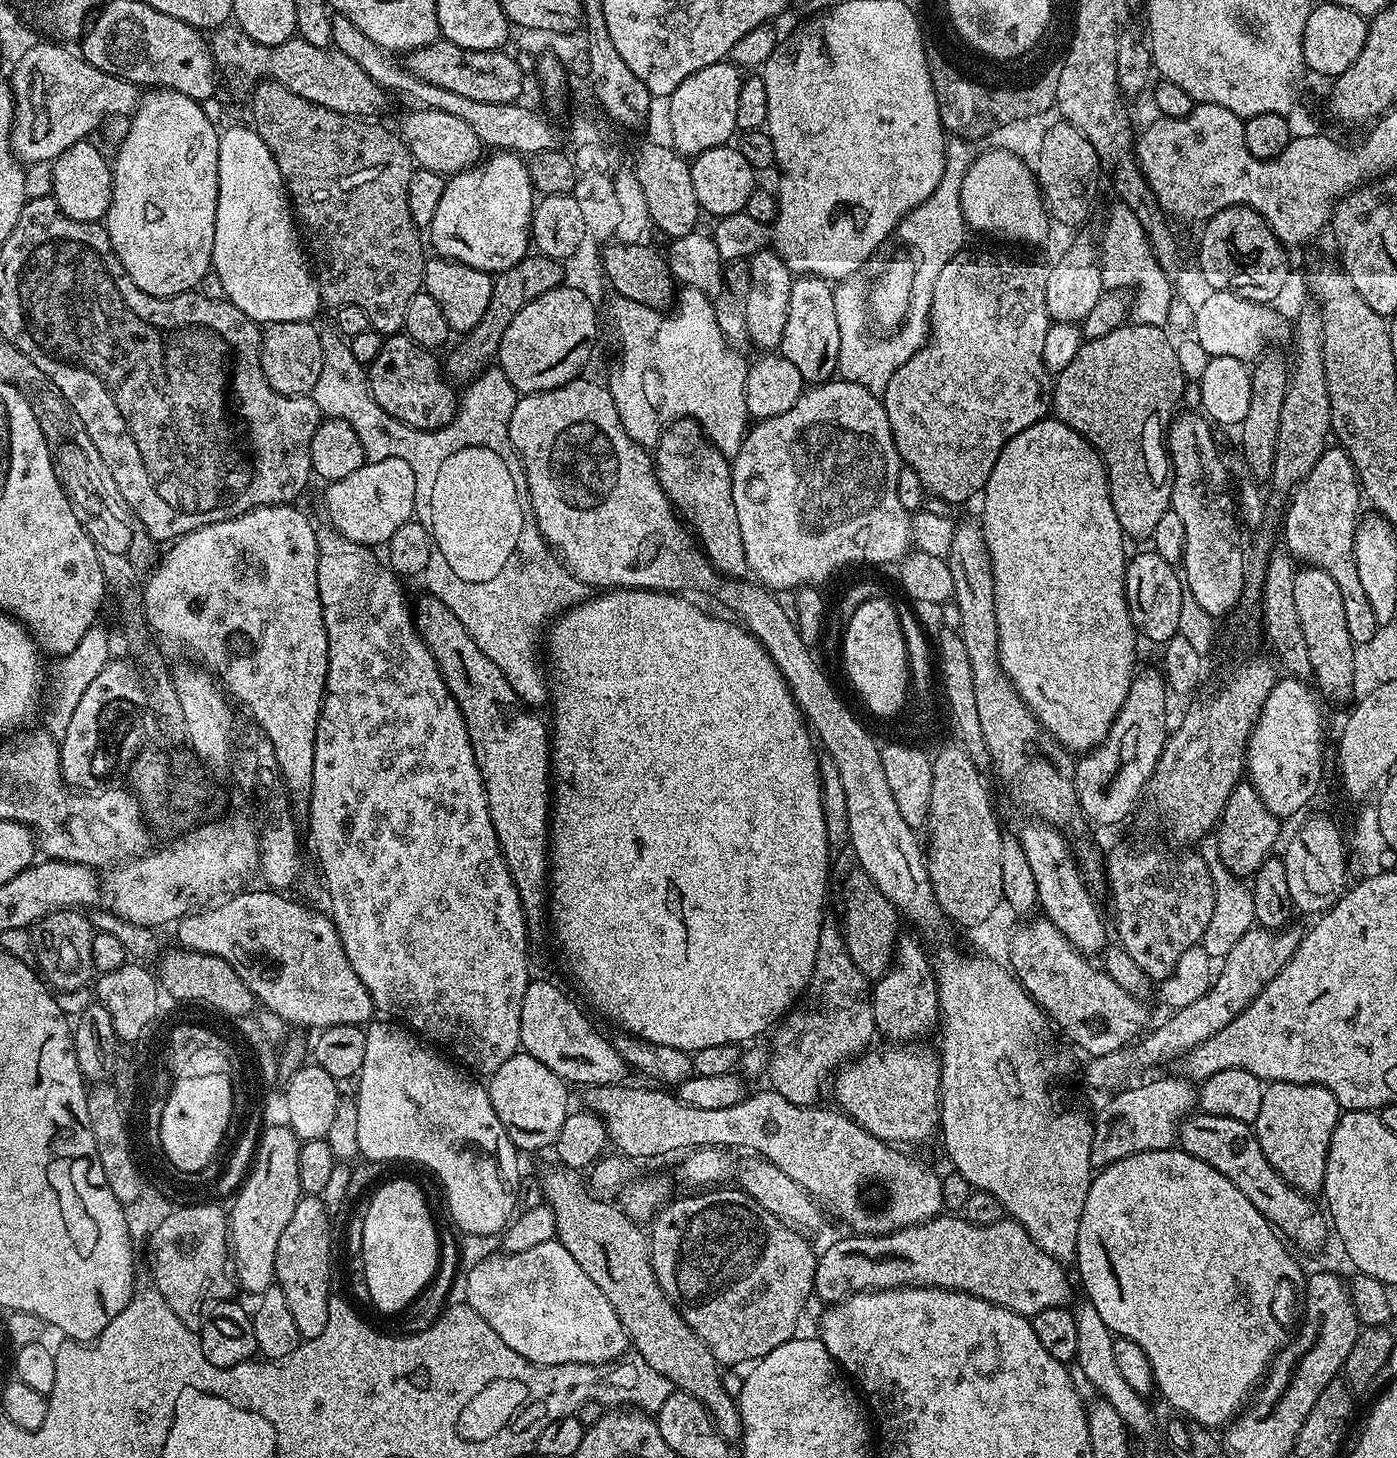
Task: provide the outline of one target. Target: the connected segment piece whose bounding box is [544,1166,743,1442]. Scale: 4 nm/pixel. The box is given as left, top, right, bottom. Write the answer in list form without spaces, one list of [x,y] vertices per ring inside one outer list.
[[[557,1167],[552,1181],[544,1184],[544,1198],[552,1209],[556,1219],[556,1240],[570,1252],[571,1257],[585,1270],[587,1277],[602,1290],[606,1301],[614,1308],[626,1331],[631,1347],[635,1348],[637,1357],[642,1359],[652,1370],[662,1374],[673,1384],[675,1389],[690,1393],[707,1406],[715,1426],[724,1440],[739,1441],[743,1437],[741,1414],[737,1399],[726,1390],[720,1378],[719,1361],[713,1358],[710,1350],[697,1335],[690,1330],[688,1323],[682,1319],[680,1312],[673,1306],[660,1283],[657,1281],[654,1264],[651,1259],[650,1242],[647,1233],[640,1230],[641,1225],[624,1213],[623,1207],[614,1205],[607,1199],[592,1195],[581,1173],[574,1168]]]

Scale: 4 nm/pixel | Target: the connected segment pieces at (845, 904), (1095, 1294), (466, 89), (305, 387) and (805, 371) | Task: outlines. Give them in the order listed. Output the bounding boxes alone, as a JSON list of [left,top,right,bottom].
[[840,866,898,982],[1074,1147,1306,1430],[406,38,526,103],[260,322,322,396],[779,276,838,386]]

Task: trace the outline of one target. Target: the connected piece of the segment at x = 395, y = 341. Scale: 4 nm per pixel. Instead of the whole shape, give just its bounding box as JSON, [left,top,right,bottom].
[366,334,458,428]

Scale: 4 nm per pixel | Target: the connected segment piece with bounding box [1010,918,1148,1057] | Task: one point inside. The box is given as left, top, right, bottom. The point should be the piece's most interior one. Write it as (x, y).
(1087, 1004)

